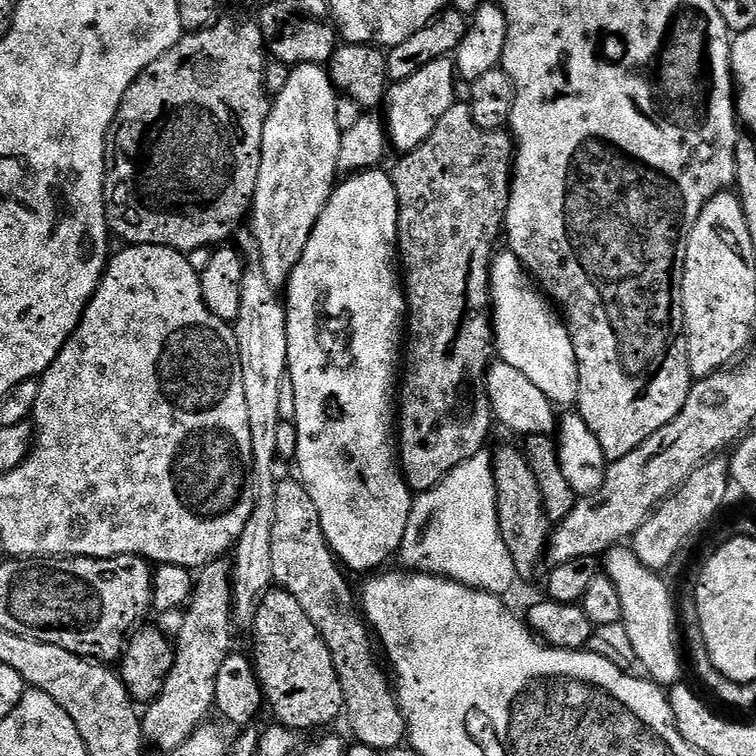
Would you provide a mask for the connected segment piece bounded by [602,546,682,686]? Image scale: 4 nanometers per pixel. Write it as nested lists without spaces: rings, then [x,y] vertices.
[[[628,546],[610,549],[603,557],[602,568],[622,598],[622,629],[628,635],[628,644],[637,662],[645,668],[647,679],[661,686],[681,683],[680,652],[676,649],[676,608],[672,605],[670,584],[661,573],[643,565]]]

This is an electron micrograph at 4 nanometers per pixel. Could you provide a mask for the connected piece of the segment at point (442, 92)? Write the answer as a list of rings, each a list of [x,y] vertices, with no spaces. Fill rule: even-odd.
[[[443,56],[434,62],[422,66],[422,70],[410,78],[402,78],[395,81],[389,87],[386,97],[386,123],[388,126],[388,139],[397,153],[413,152],[434,130],[442,117],[458,103],[456,96],[456,84],[458,85],[458,73],[456,62],[452,56]]]

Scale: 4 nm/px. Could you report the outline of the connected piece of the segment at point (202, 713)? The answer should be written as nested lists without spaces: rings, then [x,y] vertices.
[[[229,559],[212,560],[199,569],[193,581],[192,599],[183,613],[182,630],[176,634],[176,647],[170,674],[163,689],[151,701],[141,717],[145,741],[170,754],[182,746],[215,707],[215,680],[227,656],[232,652],[232,564]]]

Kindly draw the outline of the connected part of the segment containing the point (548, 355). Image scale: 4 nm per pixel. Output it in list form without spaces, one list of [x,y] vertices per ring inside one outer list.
[[[511,250],[497,251],[492,261],[492,327],[494,348],[503,363],[522,370],[553,404],[579,401],[580,375],[568,326]]]

